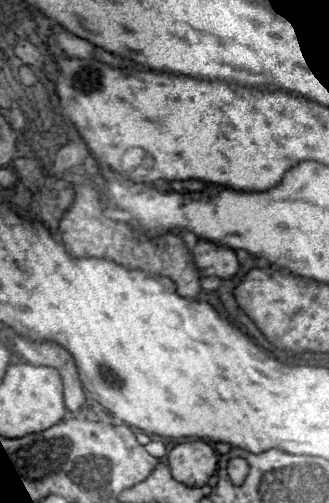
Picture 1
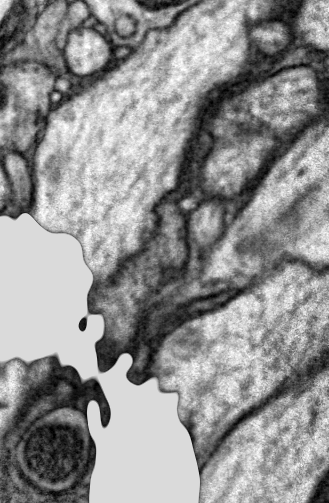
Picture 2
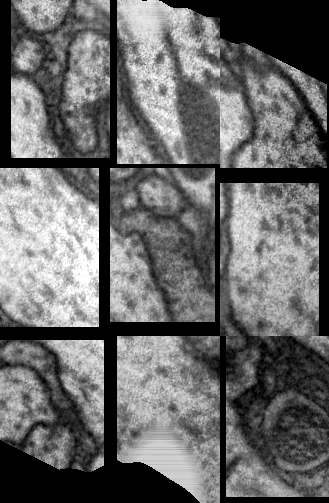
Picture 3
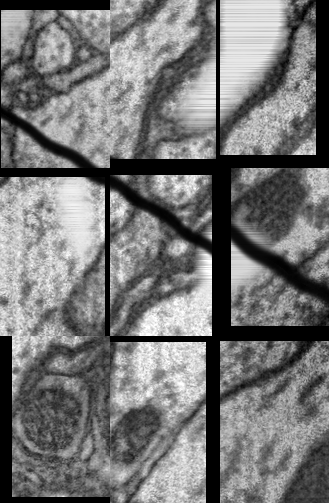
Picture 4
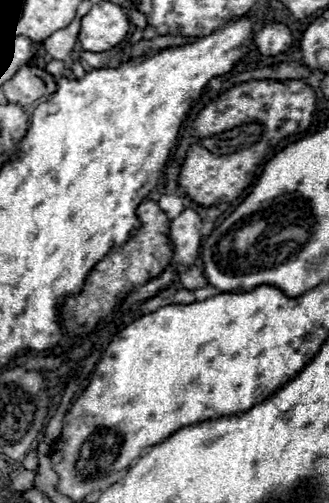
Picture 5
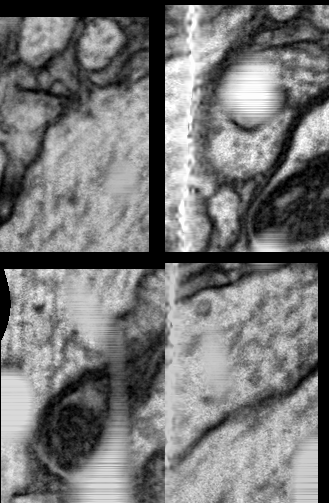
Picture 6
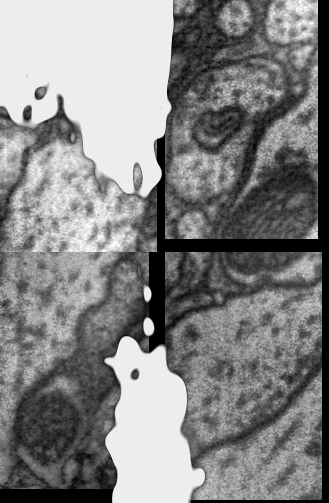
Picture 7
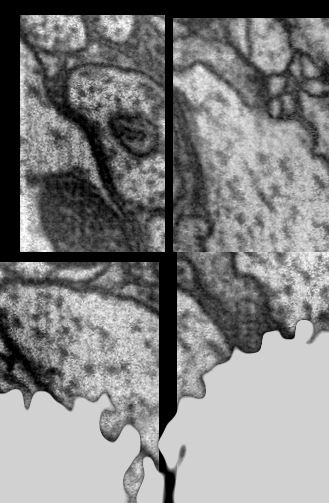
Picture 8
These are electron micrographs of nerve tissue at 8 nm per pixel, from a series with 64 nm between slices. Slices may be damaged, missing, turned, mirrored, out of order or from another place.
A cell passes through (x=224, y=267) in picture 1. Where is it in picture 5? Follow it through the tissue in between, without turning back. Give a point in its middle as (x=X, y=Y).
(x=186, y=231)

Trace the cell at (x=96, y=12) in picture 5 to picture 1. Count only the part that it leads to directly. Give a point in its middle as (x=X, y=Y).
(x=194, y=461)

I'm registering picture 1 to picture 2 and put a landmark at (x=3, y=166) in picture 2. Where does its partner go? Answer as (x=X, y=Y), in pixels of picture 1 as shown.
(x=63, y=404)

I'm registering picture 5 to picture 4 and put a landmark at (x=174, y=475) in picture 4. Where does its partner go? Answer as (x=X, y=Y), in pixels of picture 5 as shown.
(x=134, y=494)

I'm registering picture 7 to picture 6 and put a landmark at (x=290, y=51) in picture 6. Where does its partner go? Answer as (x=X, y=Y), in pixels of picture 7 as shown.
(x=249, y=65)

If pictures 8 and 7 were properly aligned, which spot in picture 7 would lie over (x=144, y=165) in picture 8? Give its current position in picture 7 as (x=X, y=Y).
(x=208, y=160)

